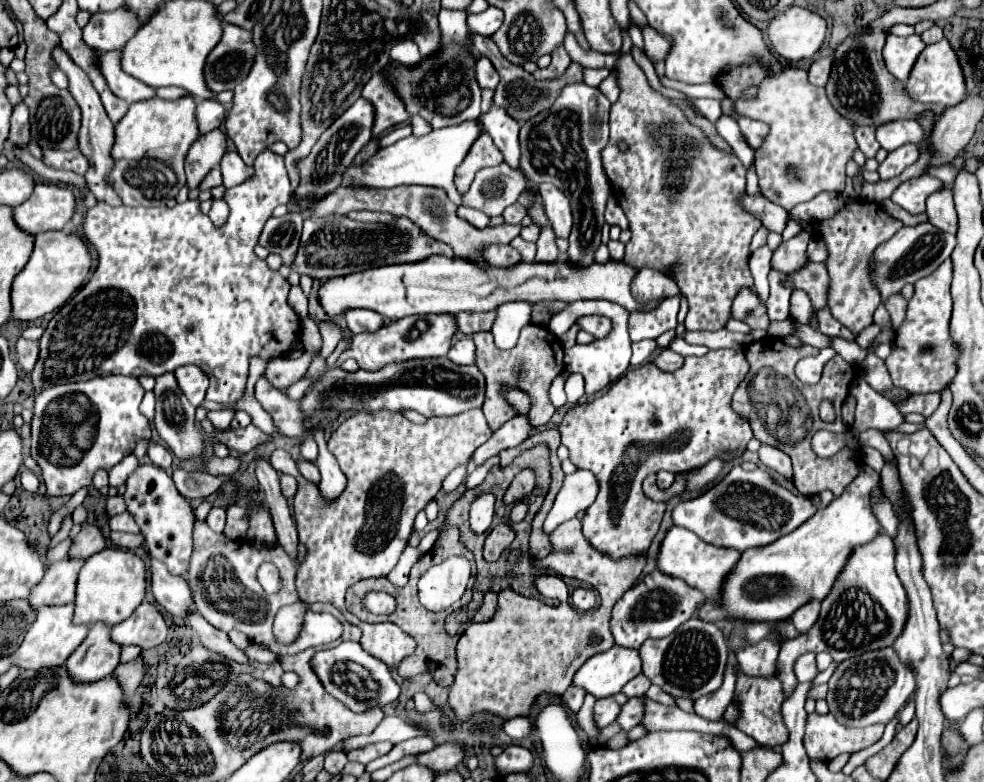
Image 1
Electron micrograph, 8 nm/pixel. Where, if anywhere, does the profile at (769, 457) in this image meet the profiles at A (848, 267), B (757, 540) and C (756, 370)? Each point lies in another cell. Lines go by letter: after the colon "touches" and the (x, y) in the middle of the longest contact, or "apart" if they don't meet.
A: apart
B: touches (768, 469)
C: touches (785, 454)

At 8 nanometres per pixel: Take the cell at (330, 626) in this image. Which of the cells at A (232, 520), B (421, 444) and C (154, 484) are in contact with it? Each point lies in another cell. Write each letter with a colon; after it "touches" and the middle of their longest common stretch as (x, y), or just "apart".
A: touches (231, 540)
B: touches (296, 570)
C: touches (192, 546)

